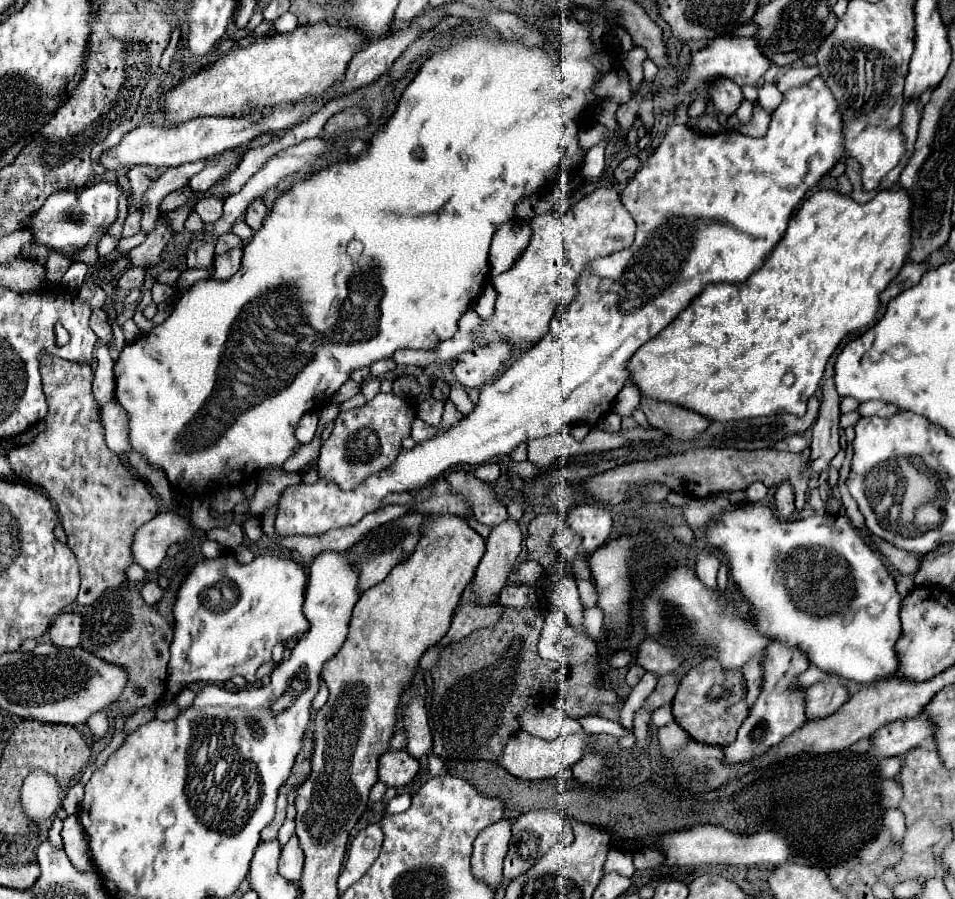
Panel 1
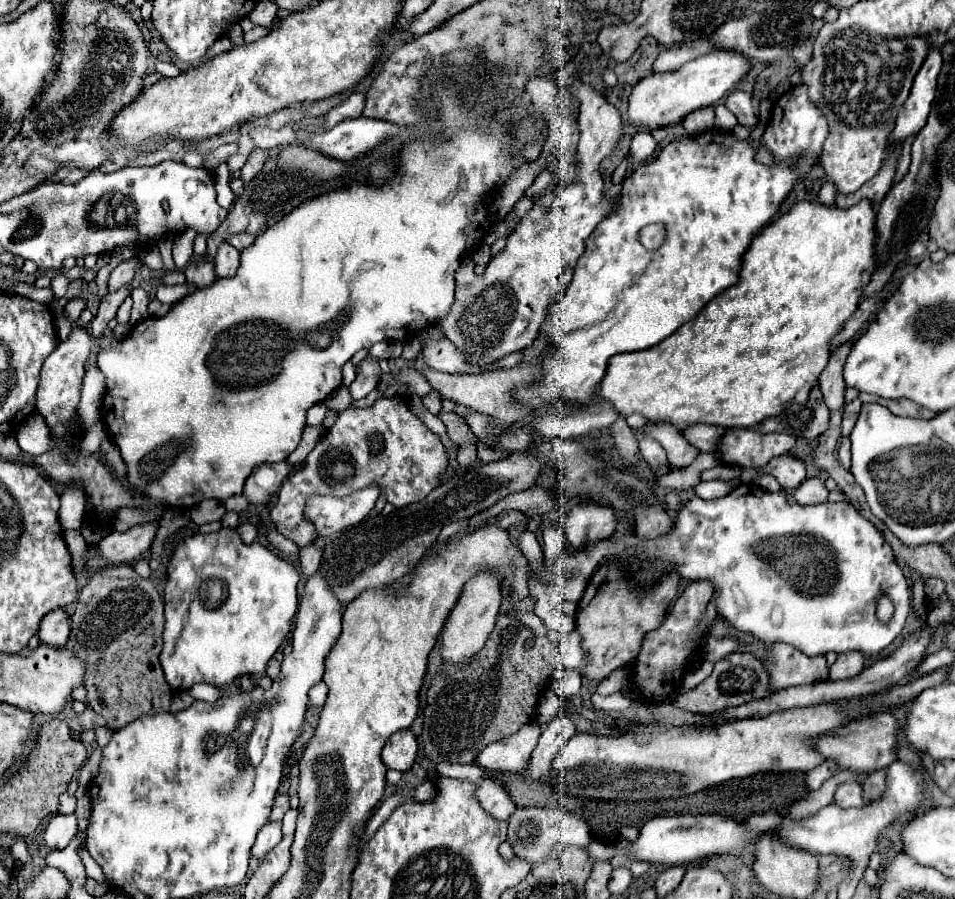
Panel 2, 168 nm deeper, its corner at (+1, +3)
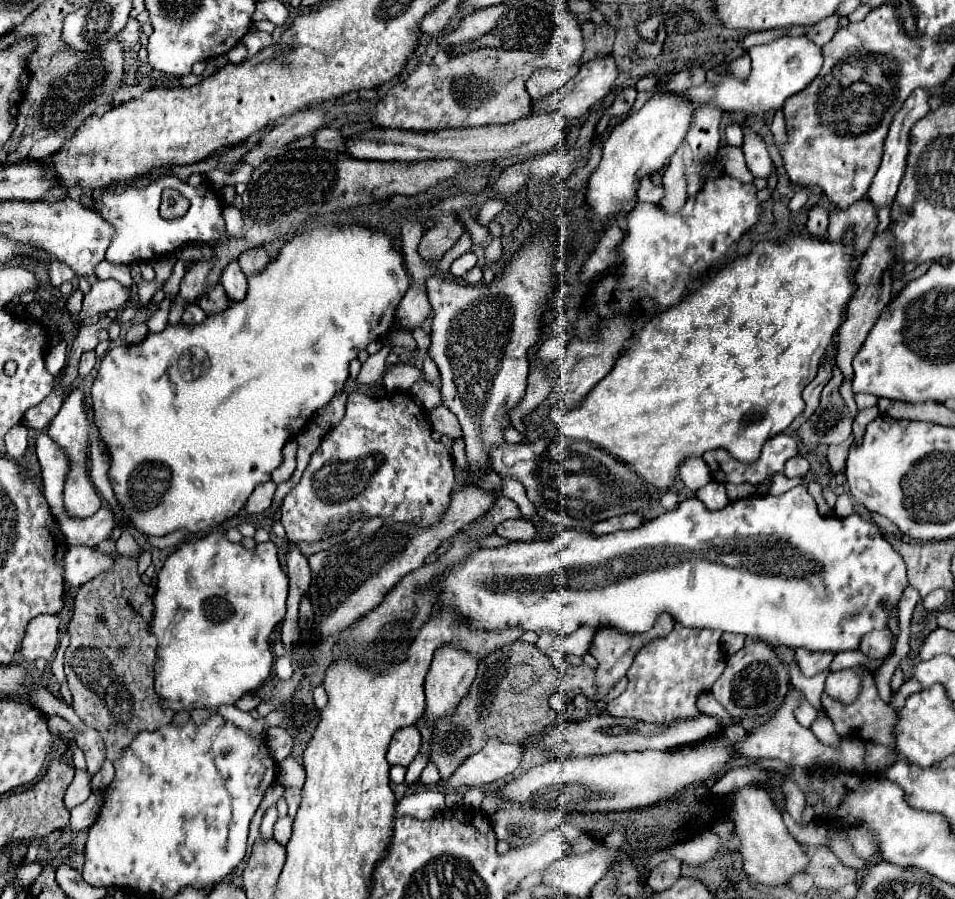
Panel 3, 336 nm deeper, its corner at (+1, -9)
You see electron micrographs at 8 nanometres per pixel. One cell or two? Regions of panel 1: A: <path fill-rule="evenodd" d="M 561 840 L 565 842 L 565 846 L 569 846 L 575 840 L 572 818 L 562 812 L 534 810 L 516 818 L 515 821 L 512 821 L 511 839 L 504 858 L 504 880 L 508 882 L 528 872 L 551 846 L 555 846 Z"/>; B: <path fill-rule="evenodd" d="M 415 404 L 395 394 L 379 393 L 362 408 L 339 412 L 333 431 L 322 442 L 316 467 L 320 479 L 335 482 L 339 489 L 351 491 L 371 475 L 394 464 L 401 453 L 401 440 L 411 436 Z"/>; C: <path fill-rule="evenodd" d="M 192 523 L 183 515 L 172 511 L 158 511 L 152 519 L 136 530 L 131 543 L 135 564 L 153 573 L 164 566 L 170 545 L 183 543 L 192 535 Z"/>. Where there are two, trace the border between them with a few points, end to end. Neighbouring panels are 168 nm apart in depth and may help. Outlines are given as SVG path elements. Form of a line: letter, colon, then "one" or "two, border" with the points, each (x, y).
A: one
B: one
C: one

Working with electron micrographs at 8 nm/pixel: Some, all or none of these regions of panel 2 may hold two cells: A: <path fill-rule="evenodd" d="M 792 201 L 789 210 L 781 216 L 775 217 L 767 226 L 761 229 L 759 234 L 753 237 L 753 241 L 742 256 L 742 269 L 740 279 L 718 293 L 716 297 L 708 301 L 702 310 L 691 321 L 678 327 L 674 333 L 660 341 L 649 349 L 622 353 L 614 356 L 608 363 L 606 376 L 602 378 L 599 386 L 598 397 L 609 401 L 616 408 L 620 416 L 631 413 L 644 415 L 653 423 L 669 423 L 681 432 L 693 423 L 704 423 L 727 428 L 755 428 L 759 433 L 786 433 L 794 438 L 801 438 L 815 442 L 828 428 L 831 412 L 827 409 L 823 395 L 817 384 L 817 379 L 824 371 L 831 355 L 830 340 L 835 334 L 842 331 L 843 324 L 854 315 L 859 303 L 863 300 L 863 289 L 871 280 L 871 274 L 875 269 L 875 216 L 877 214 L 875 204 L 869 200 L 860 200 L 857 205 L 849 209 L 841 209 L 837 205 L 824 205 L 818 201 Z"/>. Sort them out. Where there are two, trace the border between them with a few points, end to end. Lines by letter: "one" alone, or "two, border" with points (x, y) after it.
A: two, border (816, 384), (802, 403), (789, 403), (780, 412), (767, 416), (754, 427)

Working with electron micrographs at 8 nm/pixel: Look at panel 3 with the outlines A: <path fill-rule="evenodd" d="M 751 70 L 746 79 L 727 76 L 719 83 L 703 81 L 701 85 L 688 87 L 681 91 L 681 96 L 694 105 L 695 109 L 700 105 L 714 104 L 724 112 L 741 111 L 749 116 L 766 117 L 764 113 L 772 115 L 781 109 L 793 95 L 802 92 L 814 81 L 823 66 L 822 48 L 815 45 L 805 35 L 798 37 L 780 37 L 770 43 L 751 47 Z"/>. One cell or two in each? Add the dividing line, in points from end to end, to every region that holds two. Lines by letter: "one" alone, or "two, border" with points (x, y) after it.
A: one

